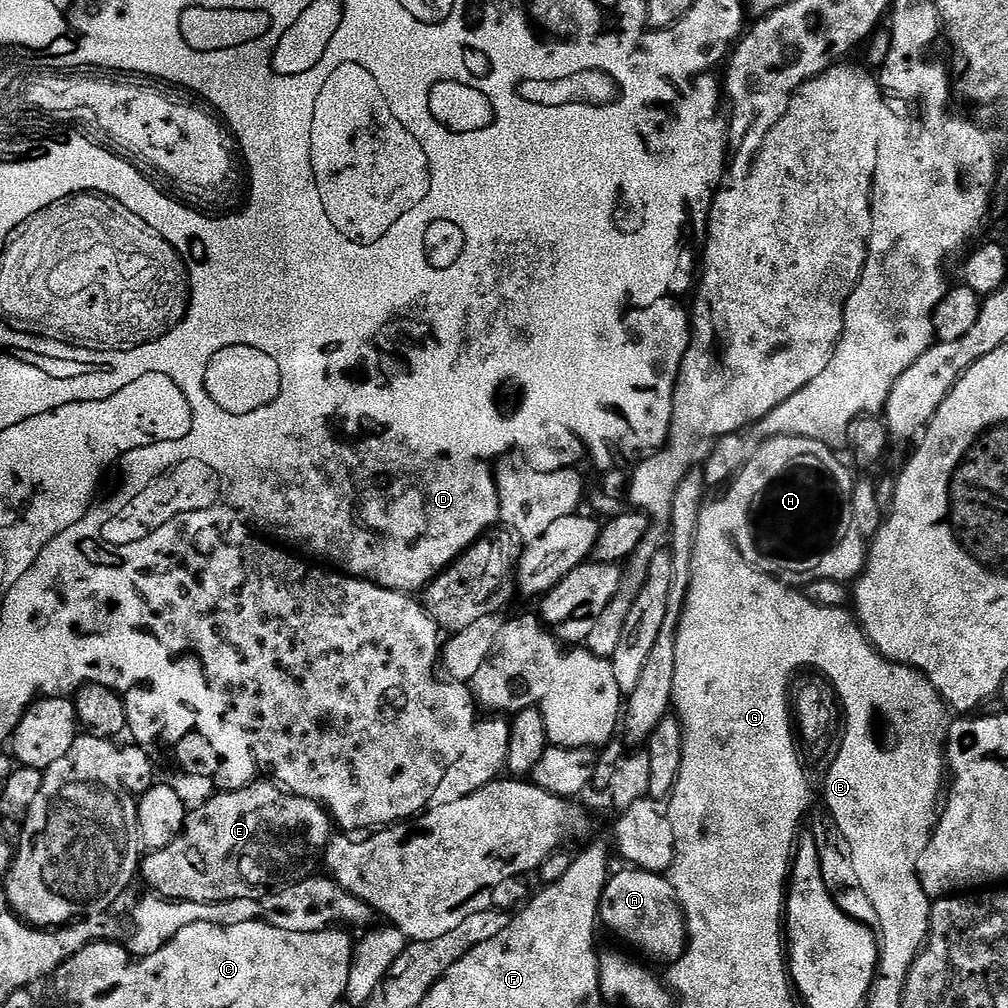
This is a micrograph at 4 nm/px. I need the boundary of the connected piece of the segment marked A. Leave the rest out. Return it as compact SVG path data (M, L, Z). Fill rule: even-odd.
M625 868L609 879L600 899L599 921L618 938L650 956L666 963L677 960L687 944L684 912L671 884L659 873Z

